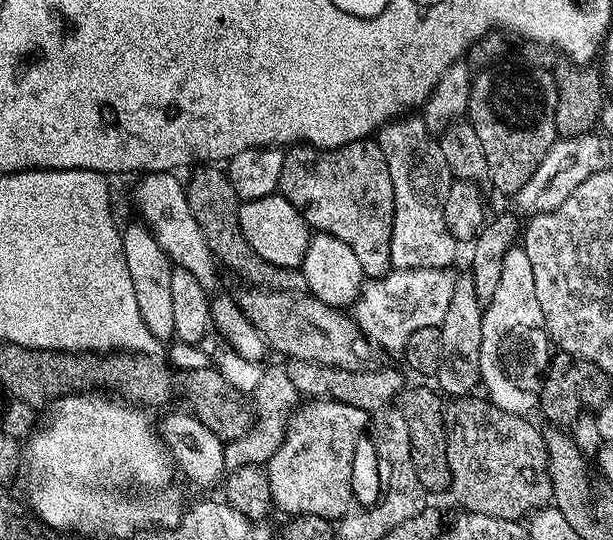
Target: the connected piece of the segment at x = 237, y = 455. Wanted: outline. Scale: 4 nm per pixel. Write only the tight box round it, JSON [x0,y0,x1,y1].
[226,364,299,471]

